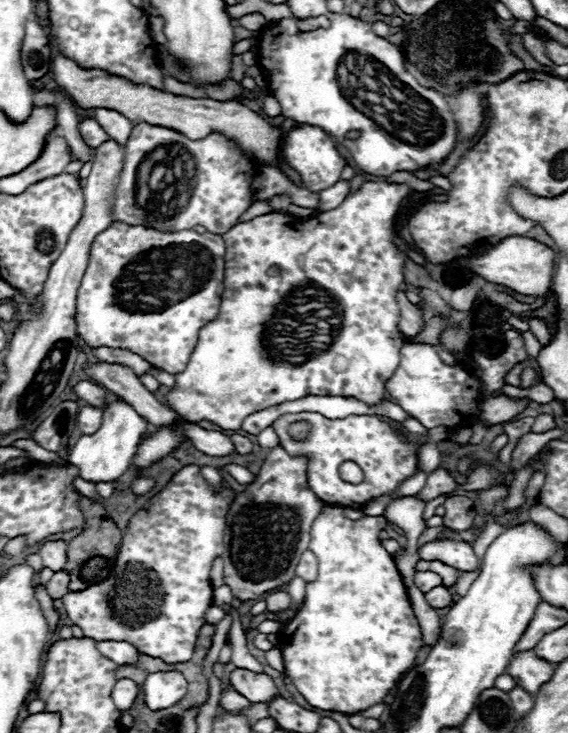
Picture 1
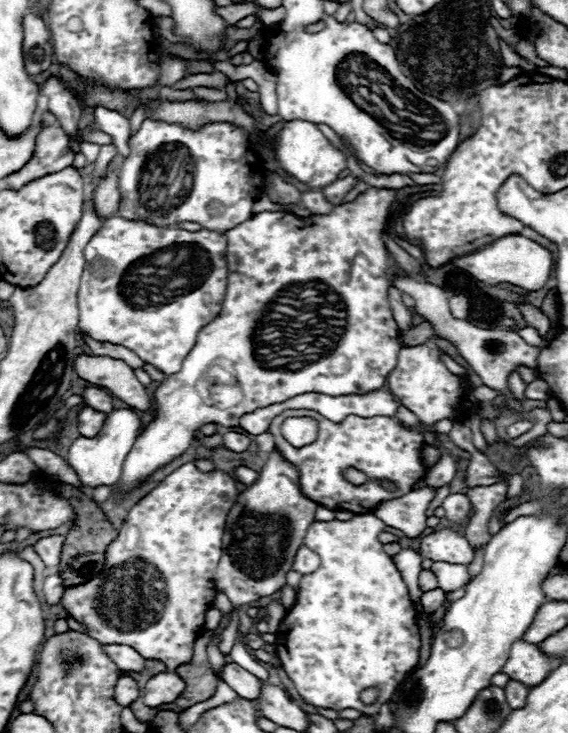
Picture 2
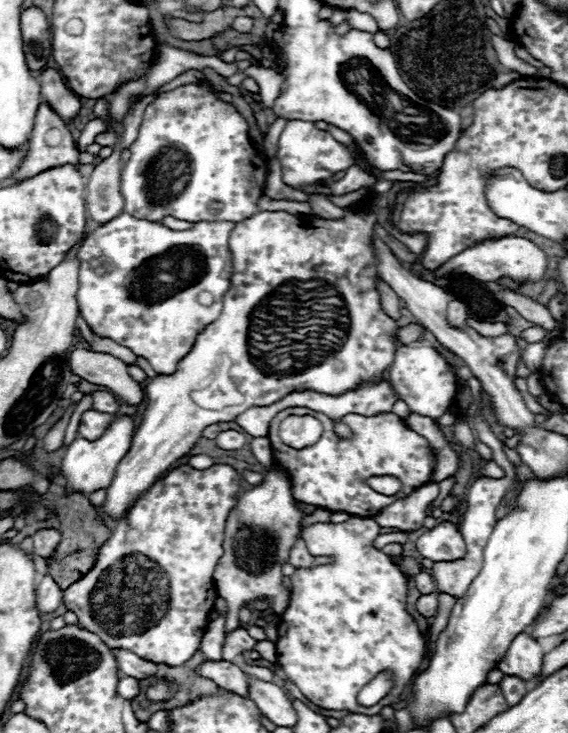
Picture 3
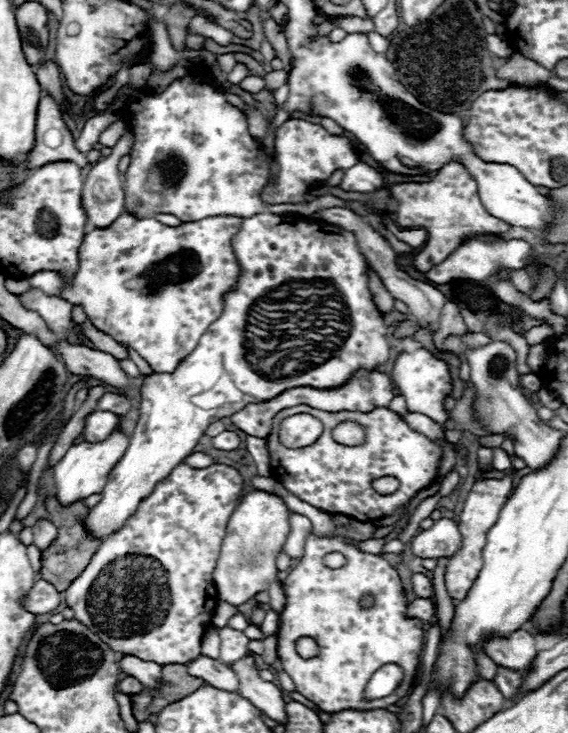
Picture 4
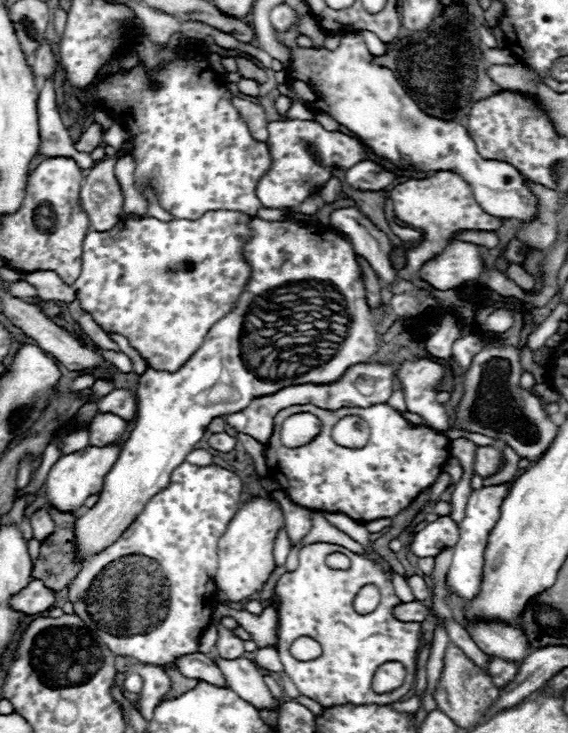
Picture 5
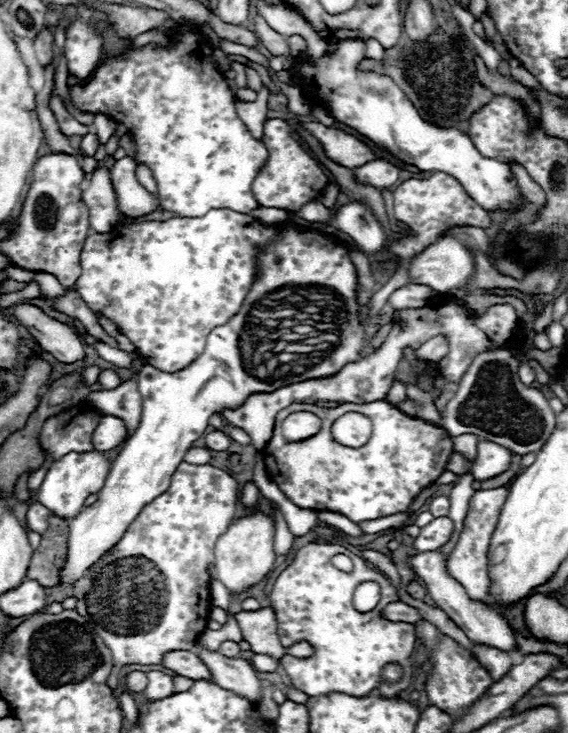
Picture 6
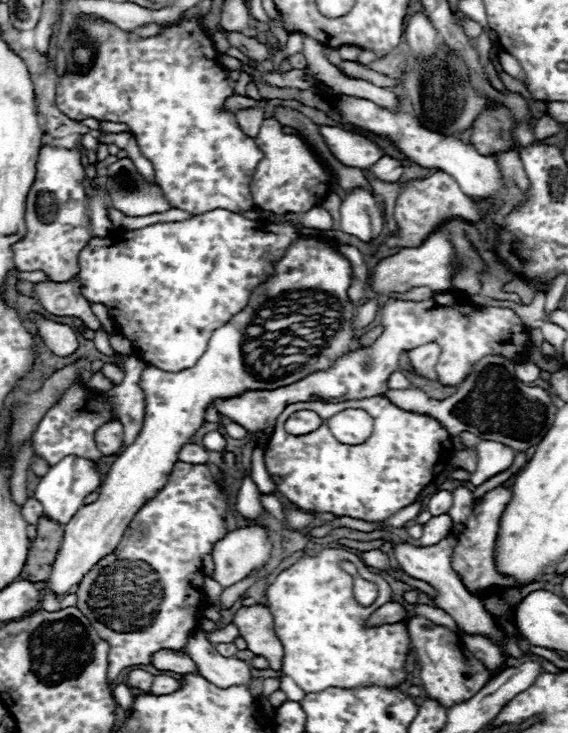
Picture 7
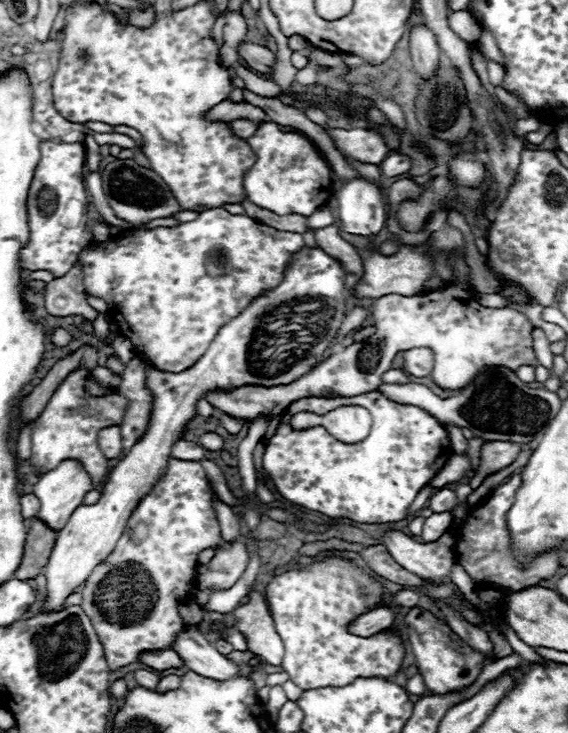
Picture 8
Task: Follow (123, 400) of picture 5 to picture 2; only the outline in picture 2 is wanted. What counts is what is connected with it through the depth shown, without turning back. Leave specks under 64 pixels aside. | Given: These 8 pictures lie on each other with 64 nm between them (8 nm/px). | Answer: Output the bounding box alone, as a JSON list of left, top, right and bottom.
[82,386,114,412]

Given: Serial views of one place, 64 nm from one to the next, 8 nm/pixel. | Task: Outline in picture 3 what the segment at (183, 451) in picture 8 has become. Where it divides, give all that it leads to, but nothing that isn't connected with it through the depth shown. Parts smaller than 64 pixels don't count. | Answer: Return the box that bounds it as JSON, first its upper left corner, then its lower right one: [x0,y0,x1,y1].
[188,454,214,470]

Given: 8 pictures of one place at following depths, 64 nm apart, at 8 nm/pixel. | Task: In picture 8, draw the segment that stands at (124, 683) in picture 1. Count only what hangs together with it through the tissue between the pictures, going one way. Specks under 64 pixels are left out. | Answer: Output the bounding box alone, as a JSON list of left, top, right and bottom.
[134,670,160,690]

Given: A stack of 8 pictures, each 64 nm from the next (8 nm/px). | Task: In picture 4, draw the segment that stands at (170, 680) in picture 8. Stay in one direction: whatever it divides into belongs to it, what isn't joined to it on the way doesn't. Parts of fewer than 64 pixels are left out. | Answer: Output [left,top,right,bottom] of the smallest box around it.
[120,654,162,688]

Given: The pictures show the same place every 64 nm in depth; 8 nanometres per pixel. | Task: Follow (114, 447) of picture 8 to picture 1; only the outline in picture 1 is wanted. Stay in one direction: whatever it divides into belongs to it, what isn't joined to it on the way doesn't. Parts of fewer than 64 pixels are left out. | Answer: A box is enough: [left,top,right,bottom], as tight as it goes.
[78,406,102,434]

